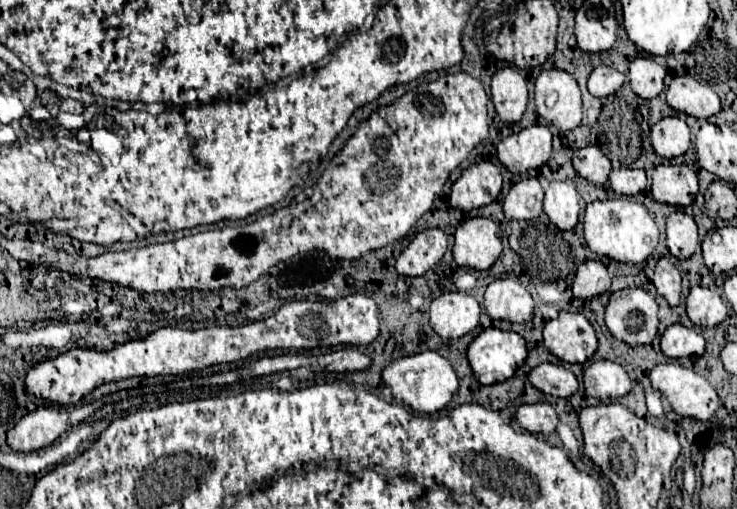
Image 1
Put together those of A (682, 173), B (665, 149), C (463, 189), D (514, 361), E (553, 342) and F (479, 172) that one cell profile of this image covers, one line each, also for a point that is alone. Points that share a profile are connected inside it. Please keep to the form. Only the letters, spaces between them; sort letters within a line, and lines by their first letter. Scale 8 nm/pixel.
A
B
C F
D
E

